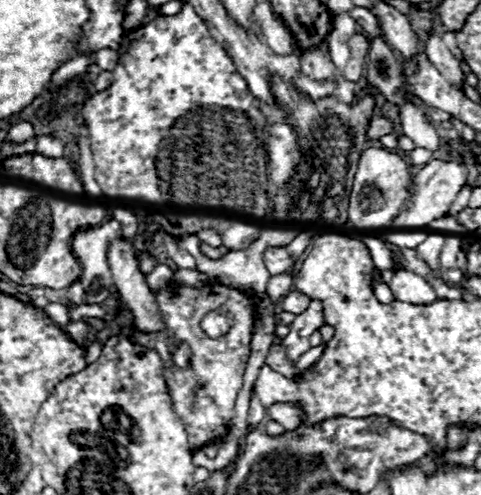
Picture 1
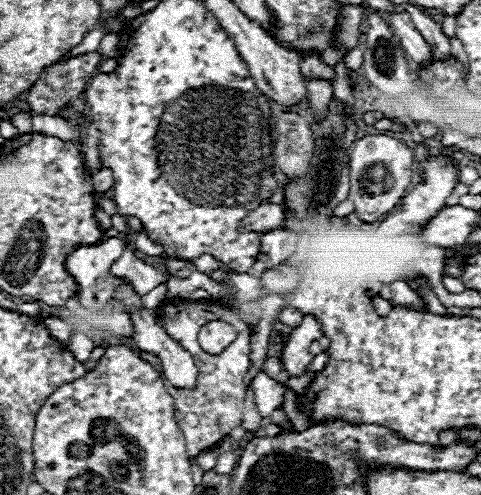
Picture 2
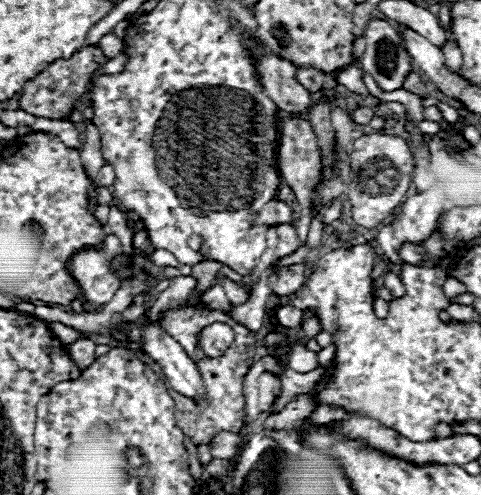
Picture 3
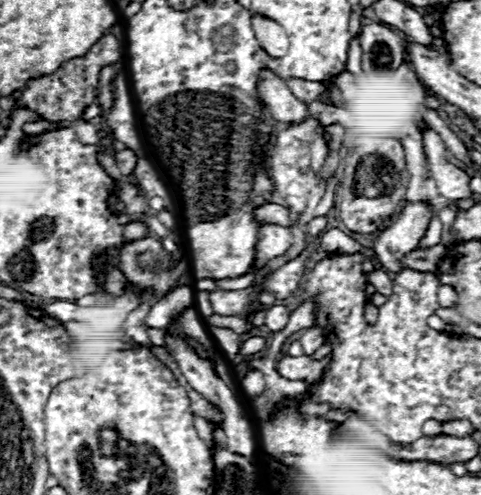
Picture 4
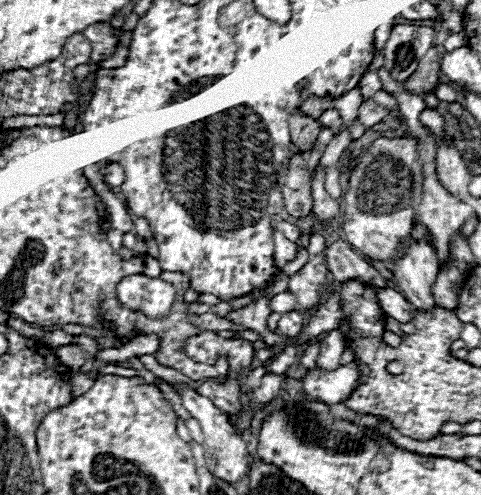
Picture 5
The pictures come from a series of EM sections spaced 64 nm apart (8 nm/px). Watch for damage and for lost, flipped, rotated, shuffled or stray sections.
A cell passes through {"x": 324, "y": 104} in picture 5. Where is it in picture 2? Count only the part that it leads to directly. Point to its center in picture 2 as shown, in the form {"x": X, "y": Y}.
{"x": 312, "y": 66}

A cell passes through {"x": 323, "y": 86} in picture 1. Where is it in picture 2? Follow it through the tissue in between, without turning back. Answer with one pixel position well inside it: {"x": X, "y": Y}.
{"x": 320, "y": 92}

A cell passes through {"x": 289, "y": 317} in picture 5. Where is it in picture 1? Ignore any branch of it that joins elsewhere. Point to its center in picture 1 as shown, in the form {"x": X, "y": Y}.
{"x": 296, "y": 303}

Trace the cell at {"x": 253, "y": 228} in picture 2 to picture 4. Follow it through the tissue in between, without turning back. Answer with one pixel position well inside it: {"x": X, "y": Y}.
{"x": 274, "y": 214}

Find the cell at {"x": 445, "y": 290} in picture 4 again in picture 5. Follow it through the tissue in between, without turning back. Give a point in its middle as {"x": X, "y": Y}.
{"x": 471, "y": 334}

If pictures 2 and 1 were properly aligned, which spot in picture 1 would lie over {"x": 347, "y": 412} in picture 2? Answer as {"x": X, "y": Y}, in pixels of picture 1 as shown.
{"x": 349, "y": 399}

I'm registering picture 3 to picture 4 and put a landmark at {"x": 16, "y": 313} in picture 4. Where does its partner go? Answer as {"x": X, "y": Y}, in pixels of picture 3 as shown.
{"x": 6, "y": 317}

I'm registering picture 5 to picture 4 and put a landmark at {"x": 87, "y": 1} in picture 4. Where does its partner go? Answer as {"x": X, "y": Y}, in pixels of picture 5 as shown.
{"x": 58, "y": 0}

